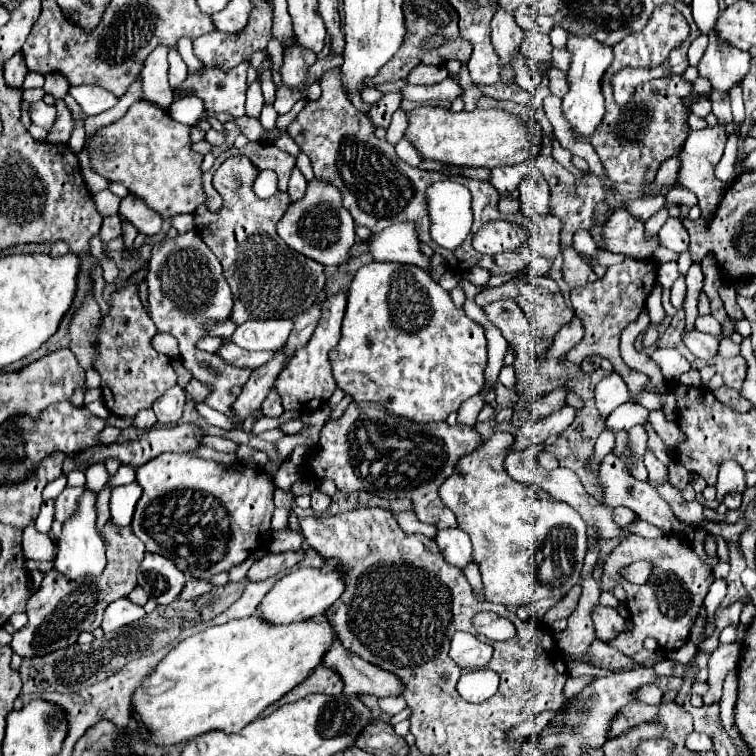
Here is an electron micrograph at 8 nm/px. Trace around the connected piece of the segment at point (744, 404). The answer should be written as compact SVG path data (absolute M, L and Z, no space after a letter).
M721 386L721 388L715 390L713 394L715 394L715 398L719 398L719 402L731 406L731 408L737 410L737 412L749 412L751 406L753 406L745 396L741 396L737 390L731 390L731 388L727 388L727 386Z

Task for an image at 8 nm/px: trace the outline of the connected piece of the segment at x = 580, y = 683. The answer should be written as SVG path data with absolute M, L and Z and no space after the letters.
M569 676L563 689L565 700L566 701L571 700L593 680L595 680L595 677L591 677L591 676L581 676L581 677Z

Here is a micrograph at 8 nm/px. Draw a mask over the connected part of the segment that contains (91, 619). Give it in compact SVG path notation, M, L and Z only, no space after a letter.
M105 524L105 542L107 542L107 568L99 578L83 578L83 582L67 582L63 574L51 570L45 574L41 588L29 598L27 616L29 622L19 632L13 634L11 650L21 658L45 656L49 652L67 648L77 642L81 632L93 632L101 624L105 608L117 598L127 596L137 586L137 568L145 556L143 542L137 542L131 528L113 528Z

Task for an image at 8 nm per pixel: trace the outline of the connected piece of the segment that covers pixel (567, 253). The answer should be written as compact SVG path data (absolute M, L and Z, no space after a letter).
M563 248L561 252L564 258L563 278L571 290L598 279L595 272L573 248Z

